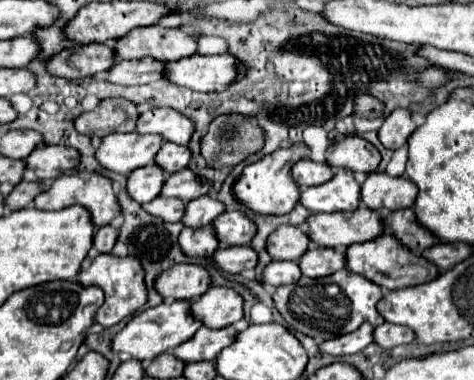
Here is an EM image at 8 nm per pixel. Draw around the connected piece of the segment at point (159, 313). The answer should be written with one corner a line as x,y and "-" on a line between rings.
180,300
180,302
162,302
156,308
148,308
144,312
140,312
138,316
134,316
112,340
112,350
126,356
126,358
138,358
144,364
148,364
150,360
154,360
156,356
174,350
176,346
180,346
182,342
190,340
194,336
194,332
200,328
200,320
196,320
192,316
190,310
190,302

